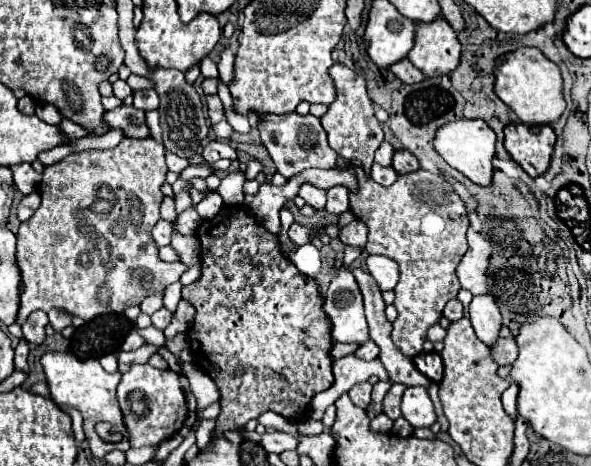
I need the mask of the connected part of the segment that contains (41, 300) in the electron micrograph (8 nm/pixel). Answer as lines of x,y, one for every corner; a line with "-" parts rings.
127,138
119,142
117,148
85,150
45,166
39,186
41,206
17,232
17,266
25,284
17,312
19,326
39,308
45,312
63,308
83,320
101,314
121,314
125,308
141,304
147,296
165,292
169,284
179,280
187,266
181,262
163,262
157,256
157,244
149,234
149,216
151,226
159,220
159,204
163,198
159,188
165,182
165,174
165,148
153,138

